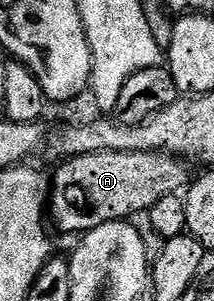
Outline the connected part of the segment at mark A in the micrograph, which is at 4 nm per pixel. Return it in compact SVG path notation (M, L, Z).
M103 151L60 162L53 177L53 193L47 197L47 213L65 233L84 235L103 223L131 219L159 199L180 194L190 184L190 166L168 153L120 153Z

